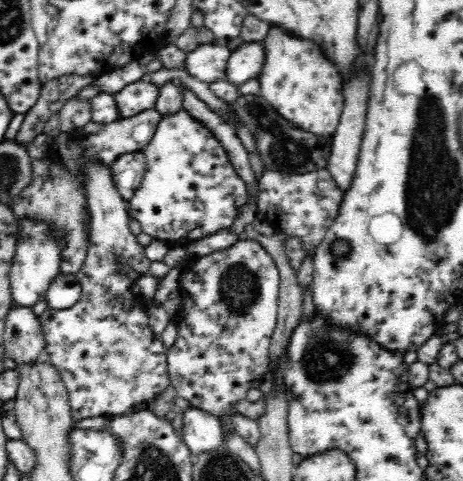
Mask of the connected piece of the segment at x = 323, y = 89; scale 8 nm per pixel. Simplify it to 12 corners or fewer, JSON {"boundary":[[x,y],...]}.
{"boundary":[[275,27],[259,95],[291,126],[331,138],[344,85],[314,42]]}

